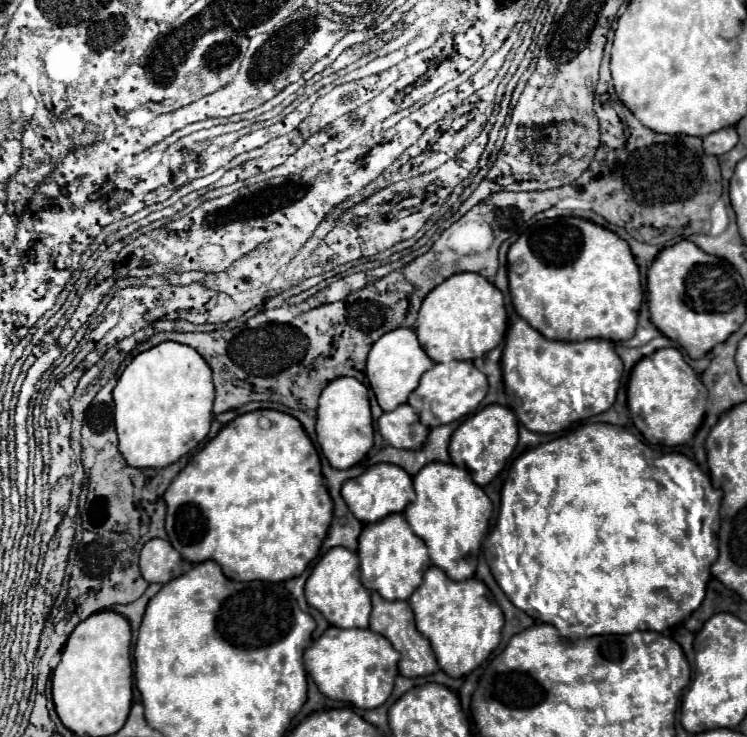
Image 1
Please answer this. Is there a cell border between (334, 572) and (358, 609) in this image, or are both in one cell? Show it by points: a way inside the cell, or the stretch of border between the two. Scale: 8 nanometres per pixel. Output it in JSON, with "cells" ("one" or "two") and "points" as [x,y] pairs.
{"cells":"one","points":[[339,599],[355,606]]}

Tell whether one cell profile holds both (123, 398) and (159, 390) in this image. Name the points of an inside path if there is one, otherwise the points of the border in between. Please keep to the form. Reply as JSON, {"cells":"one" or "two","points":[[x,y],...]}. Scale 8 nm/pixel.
{"cells":"one","points":[[142,398]]}

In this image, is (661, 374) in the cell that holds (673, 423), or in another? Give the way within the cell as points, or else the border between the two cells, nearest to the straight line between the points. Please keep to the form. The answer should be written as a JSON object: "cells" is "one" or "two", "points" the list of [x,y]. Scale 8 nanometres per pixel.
{"cells":"one","points":[[663,406]]}

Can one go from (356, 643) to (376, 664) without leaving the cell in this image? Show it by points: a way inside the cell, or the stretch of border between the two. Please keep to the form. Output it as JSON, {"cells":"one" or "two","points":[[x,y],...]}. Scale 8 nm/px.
{"cells":"one","points":[[365,655]]}

